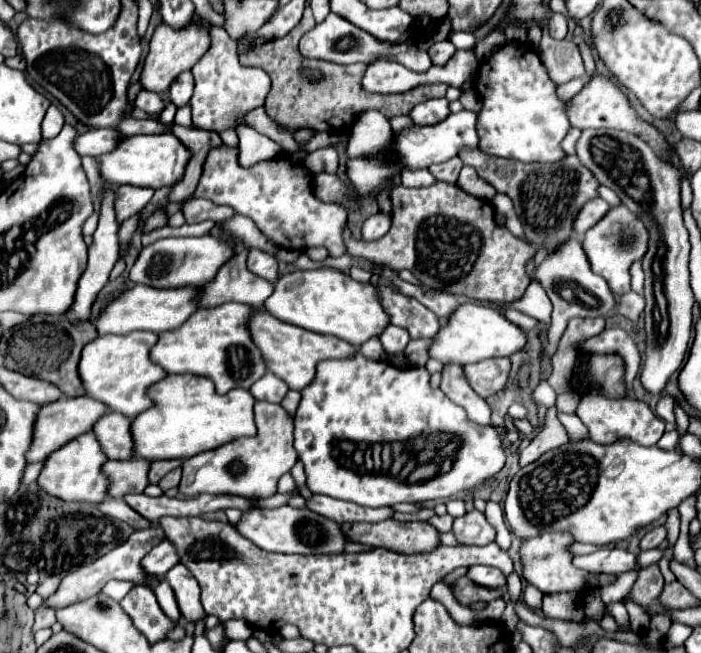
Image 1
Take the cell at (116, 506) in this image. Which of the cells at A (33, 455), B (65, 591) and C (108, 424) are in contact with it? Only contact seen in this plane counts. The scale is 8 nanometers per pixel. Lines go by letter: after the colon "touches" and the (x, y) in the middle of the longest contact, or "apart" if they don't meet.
A: apart
B: touches (143, 528)
C: apart

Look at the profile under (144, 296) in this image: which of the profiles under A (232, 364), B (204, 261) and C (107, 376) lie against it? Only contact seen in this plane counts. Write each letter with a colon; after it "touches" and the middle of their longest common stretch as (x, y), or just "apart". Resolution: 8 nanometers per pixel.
A: touches (180, 325)
B: touches (163, 288)
C: touches (129, 332)

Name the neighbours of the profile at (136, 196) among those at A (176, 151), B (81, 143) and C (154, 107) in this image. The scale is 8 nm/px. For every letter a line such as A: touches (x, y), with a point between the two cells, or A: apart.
A: touches (136, 185)
B: apart
C: apart

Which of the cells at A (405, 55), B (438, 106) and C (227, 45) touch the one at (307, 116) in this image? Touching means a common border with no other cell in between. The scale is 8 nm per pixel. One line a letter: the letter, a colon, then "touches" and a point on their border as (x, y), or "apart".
A: touches (322, 59)
B: touches (424, 101)
C: touches (262, 70)

